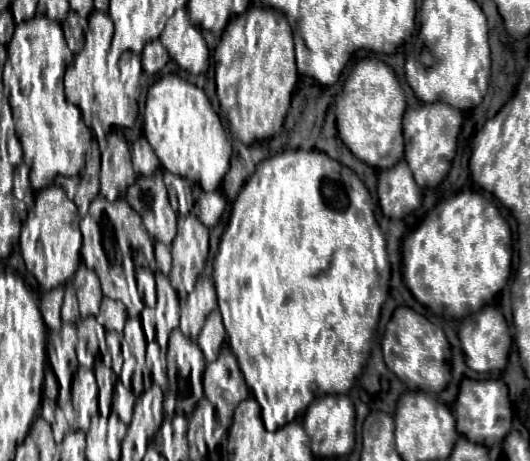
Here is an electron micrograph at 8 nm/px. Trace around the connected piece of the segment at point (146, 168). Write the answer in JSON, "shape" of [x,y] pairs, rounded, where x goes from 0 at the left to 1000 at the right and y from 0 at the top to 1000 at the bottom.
{"shape":[[[270,295],[247,312],[247,334],[251,334],[251,364],[262,382],[285,382],[300,364],[300,347]]]}

